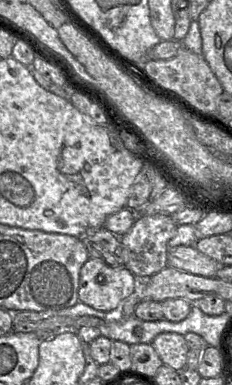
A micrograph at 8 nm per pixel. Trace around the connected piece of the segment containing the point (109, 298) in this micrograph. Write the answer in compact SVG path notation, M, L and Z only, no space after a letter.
M90 257L80 270L78 299L96 310L117 313L138 282L126 267L111 267Z

